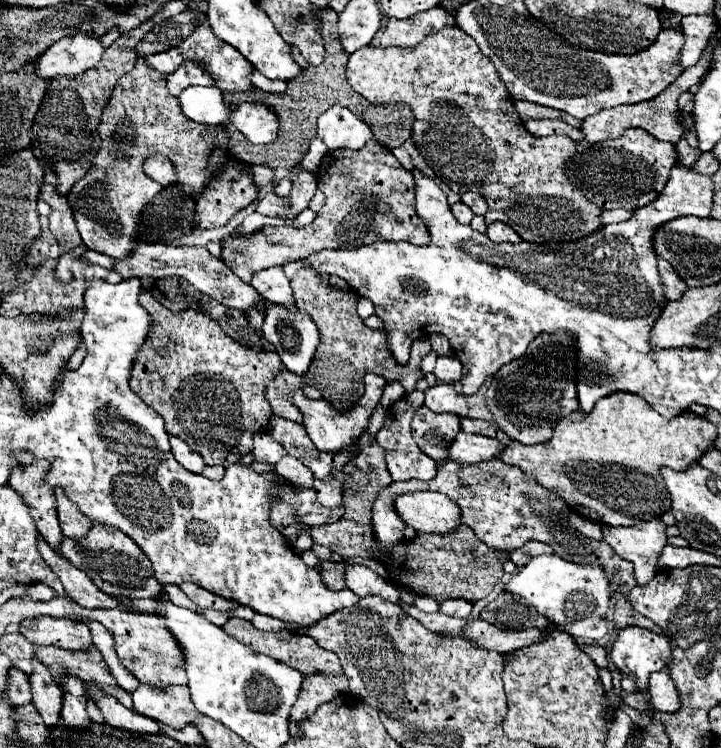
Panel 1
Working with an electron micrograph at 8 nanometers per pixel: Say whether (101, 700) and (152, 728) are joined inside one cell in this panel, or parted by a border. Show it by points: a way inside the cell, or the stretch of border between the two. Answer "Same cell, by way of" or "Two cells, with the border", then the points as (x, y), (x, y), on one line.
Same cell, by way of (125, 720)

